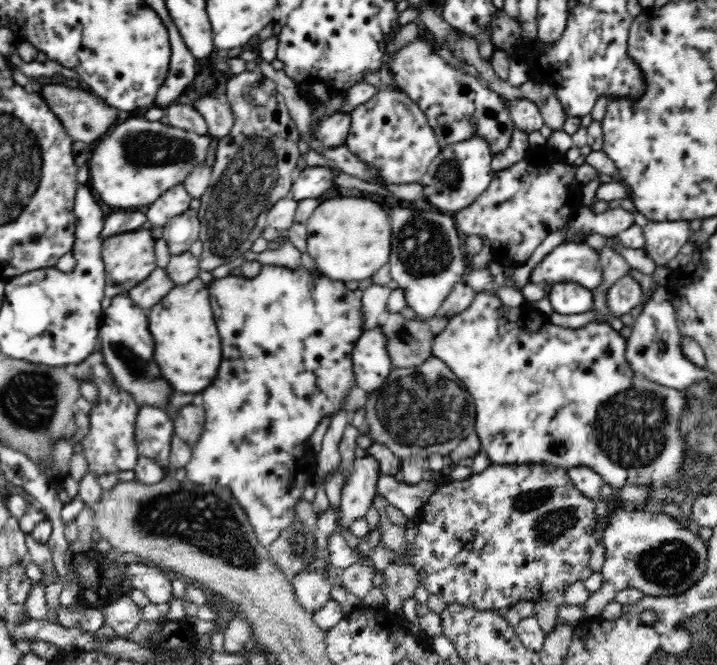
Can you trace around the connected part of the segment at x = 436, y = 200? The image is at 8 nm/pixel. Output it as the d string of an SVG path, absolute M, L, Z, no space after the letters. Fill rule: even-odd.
M472 135L469 139L441 148L439 155L428 166L426 174L419 180L428 202L440 212L448 214L455 214L472 204L490 184L490 161L493 154L487 139L479 135Z

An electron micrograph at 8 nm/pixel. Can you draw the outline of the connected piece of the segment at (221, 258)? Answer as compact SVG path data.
M246 70L240 74L231 75L226 84L225 97L235 121L230 134L218 139L210 184L201 198L201 208L197 211L201 224L199 239L203 242L203 250L198 257L198 268L206 272L212 272L215 268L228 264L250 251L254 241L261 237L262 232L267 228L268 211L278 200L289 197L294 176L297 174L296 162L300 157L298 151L300 133L288 113L284 96L276 90L276 84L265 78L260 70L254 72Z

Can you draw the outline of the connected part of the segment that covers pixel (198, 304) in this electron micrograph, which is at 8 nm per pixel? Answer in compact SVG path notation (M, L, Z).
M200 277L186 282L186 284L176 285L161 302L149 308L147 311L149 329L155 342L154 358L162 370L162 376L180 392L186 394L201 395L205 388L213 384L220 362L222 362L221 338L215 323L213 308L209 297L209 287L202 283Z

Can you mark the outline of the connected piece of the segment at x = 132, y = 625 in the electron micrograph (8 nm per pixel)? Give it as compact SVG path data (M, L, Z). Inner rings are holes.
M123 595L115 602L102 608L105 614L105 622L116 636L127 636L140 624L142 624L142 610L132 601L128 595Z

